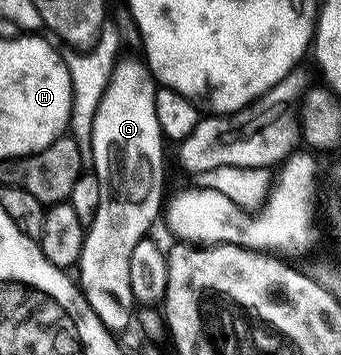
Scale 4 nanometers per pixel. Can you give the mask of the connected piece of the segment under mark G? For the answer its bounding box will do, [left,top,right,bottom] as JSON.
[78,60,166,331]

